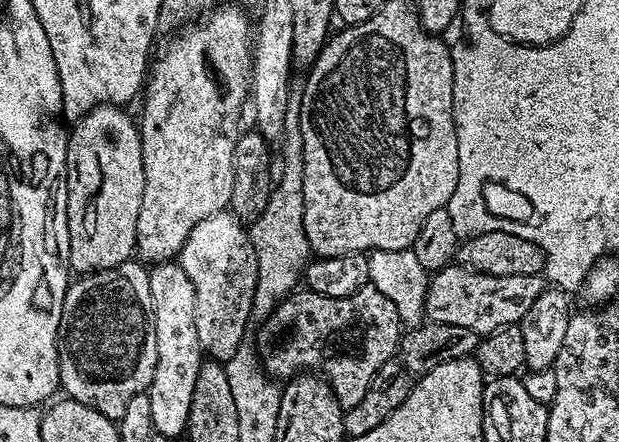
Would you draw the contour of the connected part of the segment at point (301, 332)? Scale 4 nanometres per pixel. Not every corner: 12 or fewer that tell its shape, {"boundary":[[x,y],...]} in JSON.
{"boundary":[[371,284],[298,289],[260,326],[265,373],[319,372],[344,411],[398,353]]}

